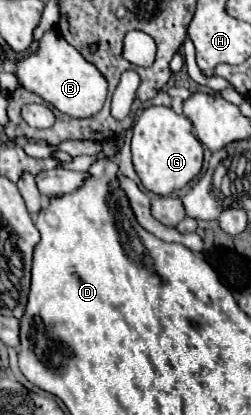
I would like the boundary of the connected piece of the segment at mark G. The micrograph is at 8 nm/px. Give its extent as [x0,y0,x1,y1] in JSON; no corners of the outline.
[132,107,204,195]

